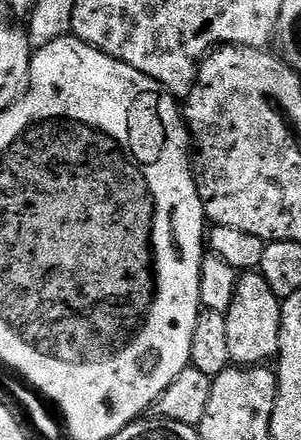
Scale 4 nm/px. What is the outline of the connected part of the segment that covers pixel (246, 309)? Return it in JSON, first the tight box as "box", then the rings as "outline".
{"box":[225,272,282,367],"outline":[[[260,272],[241,273],[237,278],[231,307],[225,312],[227,343],[231,346],[231,362],[237,367],[261,367],[272,362],[279,351],[279,323],[282,298],[267,287]]]}

